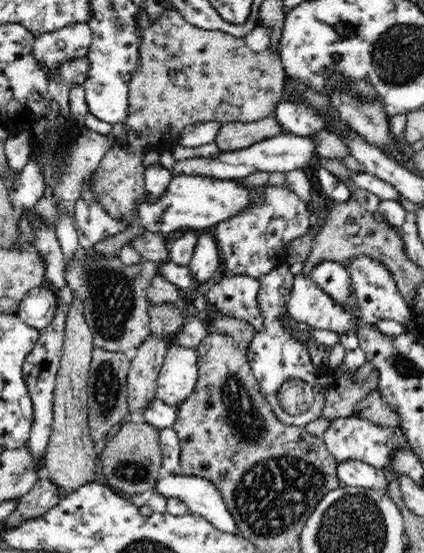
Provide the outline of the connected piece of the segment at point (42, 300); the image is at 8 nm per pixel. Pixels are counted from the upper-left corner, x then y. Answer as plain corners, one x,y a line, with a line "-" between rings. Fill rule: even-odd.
33,288
22,299
16,315
29,327
40,331
54,321
58,299
49,289

